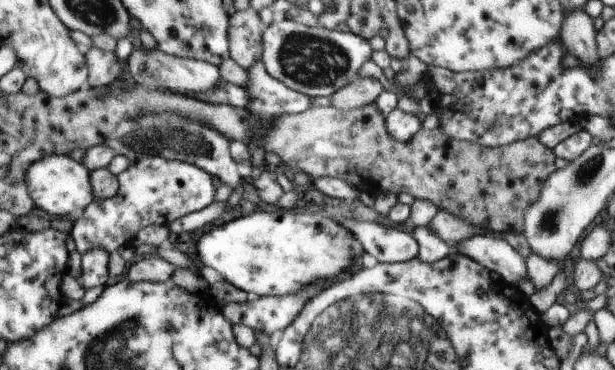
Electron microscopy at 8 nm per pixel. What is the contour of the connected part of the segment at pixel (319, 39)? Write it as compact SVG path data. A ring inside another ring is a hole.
M280 20L264 26L262 55L259 60L272 78L289 88L315 98L330 97L345 84L356 80L356 72L370 58L370 46L353 32L329 30L319 25L309 27L294 20Z

